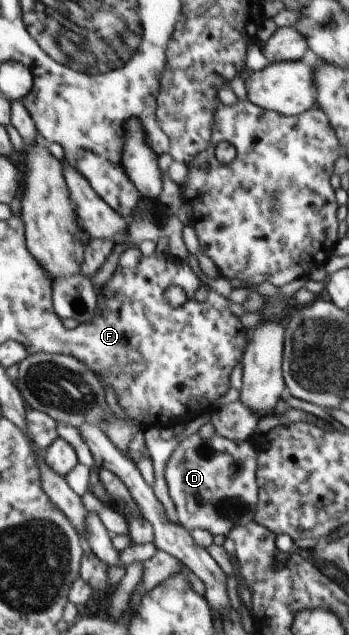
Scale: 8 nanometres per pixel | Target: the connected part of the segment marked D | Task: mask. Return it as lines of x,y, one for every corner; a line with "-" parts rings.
196,433
183,439
167,459
164,468
168,495
174,503
180,526
188,532
198,529
208,531
212,536
225,537
237,524
253,521
258,498
255,470
256,451
248,440
230,440
217,434
211,438
200,439

